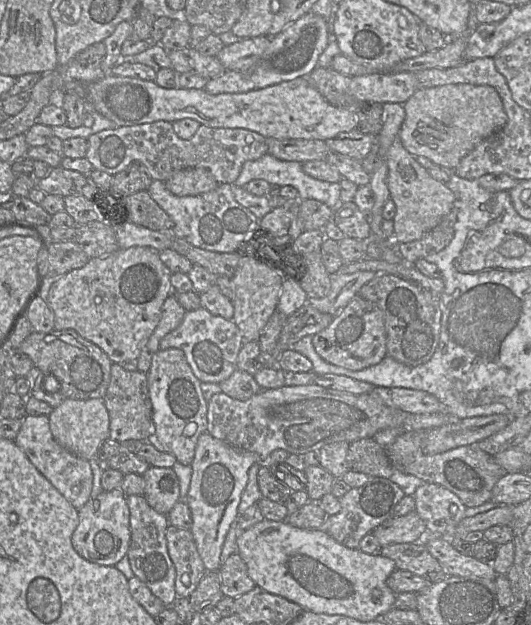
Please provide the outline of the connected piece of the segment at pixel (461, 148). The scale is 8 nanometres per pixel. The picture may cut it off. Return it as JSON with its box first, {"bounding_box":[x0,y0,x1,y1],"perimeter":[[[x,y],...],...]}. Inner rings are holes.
{"bounding_box":[399,84,507,169],"perimeter":[[[449,84],[420,88],[403,104],[405,119],[399,132],[403,147],[414,157],[426,157],[435,164],[455,169],[461,159],[480,142],[499,131],[507,122],[507,115],[497,91],[488,85]]]}

